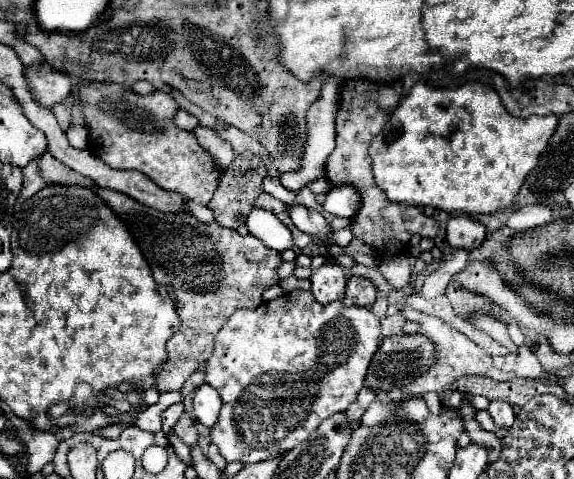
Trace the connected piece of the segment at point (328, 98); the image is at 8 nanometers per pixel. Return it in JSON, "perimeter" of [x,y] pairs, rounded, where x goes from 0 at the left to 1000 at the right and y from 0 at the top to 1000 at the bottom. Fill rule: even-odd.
{"perimeter":[[[575,159],[564,171],[561,200],[537,230],[537,292],[533,292],[533,313],[530,313],[526,355],[523,359],[509,359],[509,363],[491,363],[484,372],[488,384],[498,397],[523,397],[533,380],[544,380],[544,376],[561,372],[568,330],[571,330],[571,322],[585,305],[585,238],[589,238],[589,230],[592,230],[592,167],[582,163],[582,159]]]}

